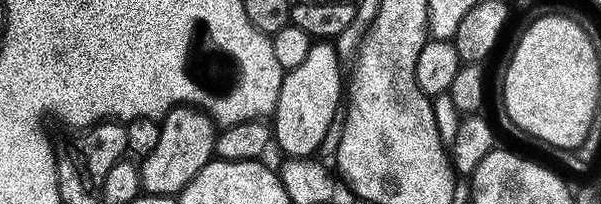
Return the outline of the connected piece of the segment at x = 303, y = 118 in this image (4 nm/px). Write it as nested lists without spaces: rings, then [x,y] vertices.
[[[317,39],[310,44],[303,63],[282,76],[279,103],[271,118],[271,133],[286,158],[312,158],[320,150],[328,128],[338,120],[337,108],[343,105],[341,66],[343,60],[337,54],[336,44],[329,39]]]

